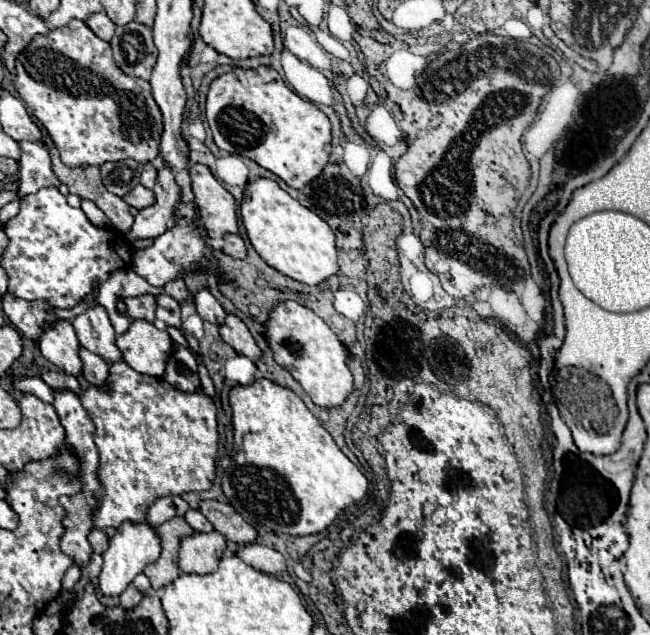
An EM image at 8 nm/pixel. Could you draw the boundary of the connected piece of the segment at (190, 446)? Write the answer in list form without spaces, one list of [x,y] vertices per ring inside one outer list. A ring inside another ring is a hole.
[[[119,360],[109,366],[109,378],[105,380],[105,386],[89,386],[87,390],[83,392],[81,400],[95,426],[95,446],[99,450],[97,476],[105,490],[93,514],[97,530],[119,528],[123,522],[143,522],[147,508],[161,496],[211,488],[215,478],[215,454],[219,436],[215,404],[203,392],[203,388],[197,388],[195,392],[179,392],[163,378],[147,378],[135,372],[125,360]]]

